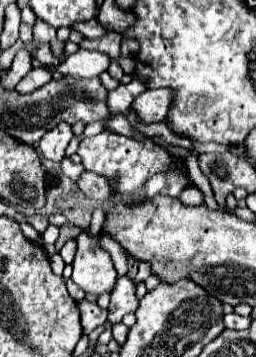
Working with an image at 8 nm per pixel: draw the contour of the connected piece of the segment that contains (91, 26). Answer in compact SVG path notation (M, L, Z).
M90 19L90 21L84 21L84 23L78 23L78 25L74 25L74 29L80 31L84 37L94 37L94 39L106 35L106 29L104 29L96 19Z

